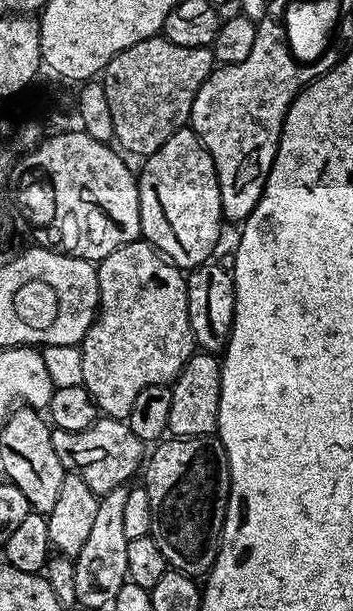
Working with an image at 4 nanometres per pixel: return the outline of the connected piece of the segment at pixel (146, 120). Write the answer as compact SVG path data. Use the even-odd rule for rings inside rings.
M162 33L121 49L101 72L105 101L109 101L113 117L114 142L128 156L157 153L173 133L188 126L193 101L216 66L210 47L173 45Z

